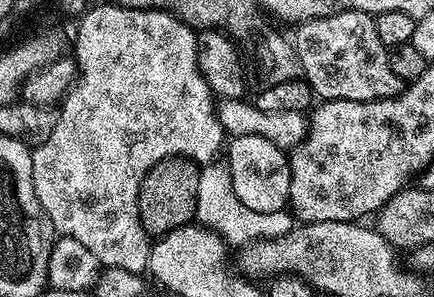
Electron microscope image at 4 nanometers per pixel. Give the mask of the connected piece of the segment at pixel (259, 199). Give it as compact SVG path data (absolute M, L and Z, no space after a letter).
M240 136L229 140L226 154L234 196L252 211L262 214L283 212L288 205L292 168L285 150L261 136Z

